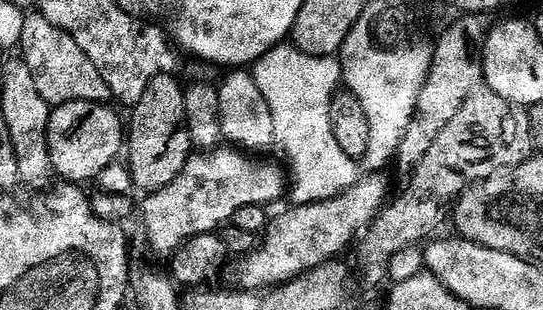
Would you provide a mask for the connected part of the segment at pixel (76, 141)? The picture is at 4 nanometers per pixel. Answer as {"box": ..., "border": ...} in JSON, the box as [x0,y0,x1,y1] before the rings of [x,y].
{"box":[50,96,124,183],"border":[[[102,96],[95,98],[75,98],[69,102],[59,103],[51,111],[50,140],[52,154],[60,166],[61,175],[75,180],[77,183],[92,182],[94,174],[88,171],[88,165],[96,158],[96,150],[92,145],[105,146],[104,159],[94,168],[97,175],[106,171],[111,165],[119,163],[124,155],[124,116],[114,104],[110,104]]]}

